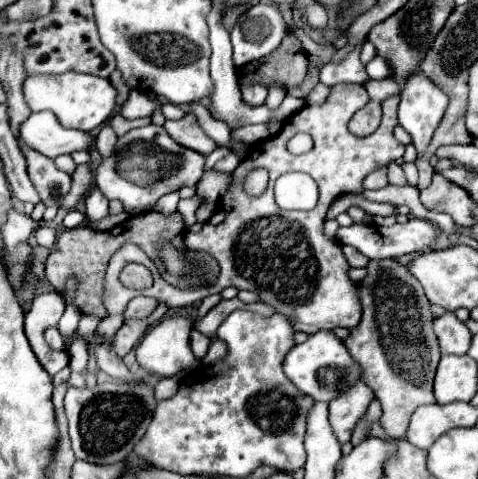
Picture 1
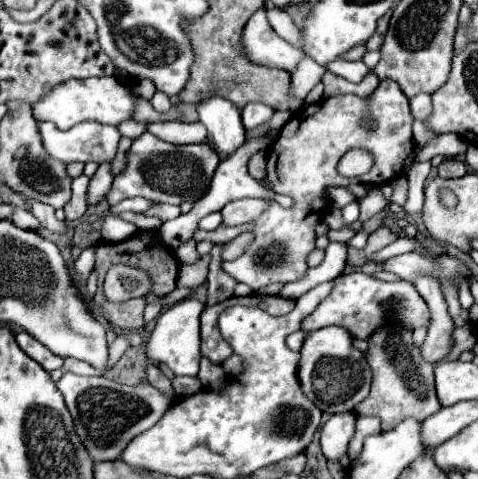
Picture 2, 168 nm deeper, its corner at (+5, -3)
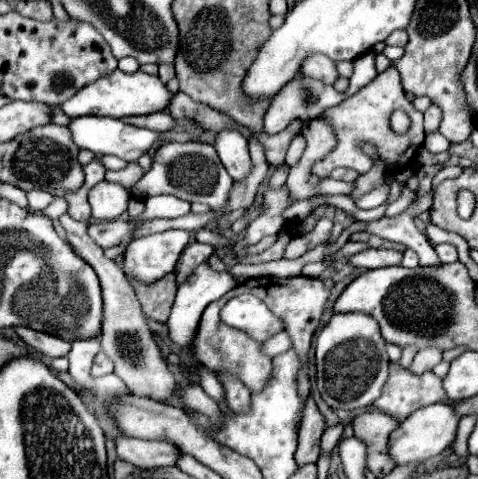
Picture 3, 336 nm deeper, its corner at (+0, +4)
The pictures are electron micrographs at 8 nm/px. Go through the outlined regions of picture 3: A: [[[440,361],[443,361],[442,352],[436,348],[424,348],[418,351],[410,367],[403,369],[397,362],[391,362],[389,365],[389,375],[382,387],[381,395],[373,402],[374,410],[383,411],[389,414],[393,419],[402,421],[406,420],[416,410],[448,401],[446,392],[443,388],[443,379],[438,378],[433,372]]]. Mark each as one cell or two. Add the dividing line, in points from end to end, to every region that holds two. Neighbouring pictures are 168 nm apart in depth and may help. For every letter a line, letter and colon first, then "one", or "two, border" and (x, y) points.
A: two, border (406, 369), (414, 374), (432, 371)

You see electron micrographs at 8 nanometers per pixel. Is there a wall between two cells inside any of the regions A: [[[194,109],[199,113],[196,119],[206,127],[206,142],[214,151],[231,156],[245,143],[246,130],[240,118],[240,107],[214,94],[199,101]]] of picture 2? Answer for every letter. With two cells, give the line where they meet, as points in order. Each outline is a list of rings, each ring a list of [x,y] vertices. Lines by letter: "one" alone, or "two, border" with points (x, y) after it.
A: one

